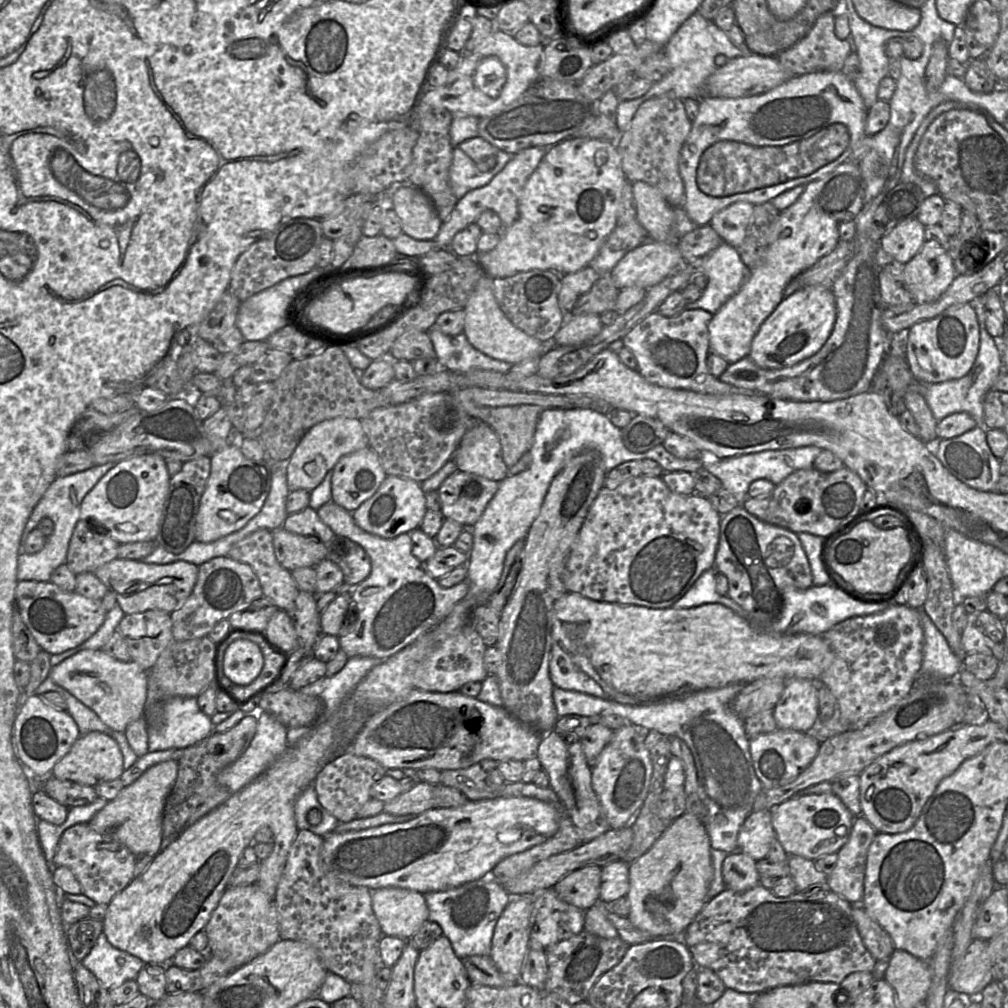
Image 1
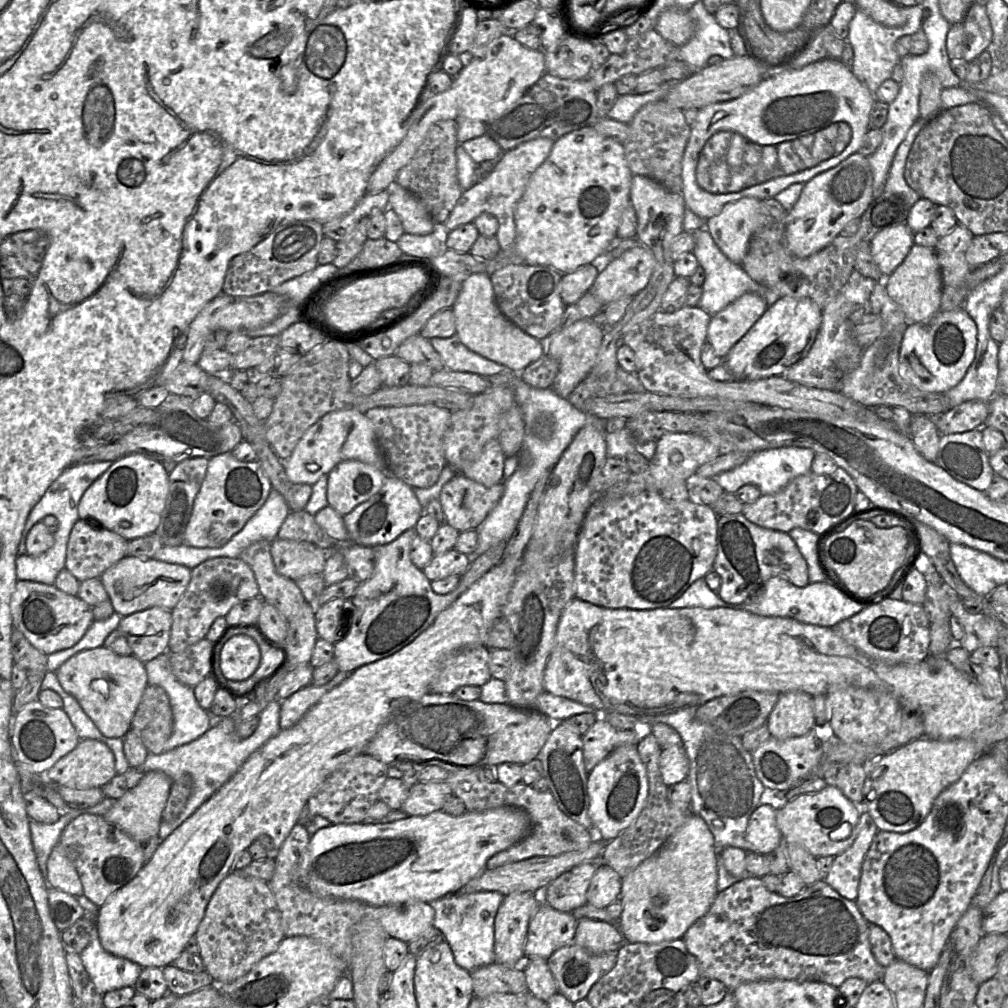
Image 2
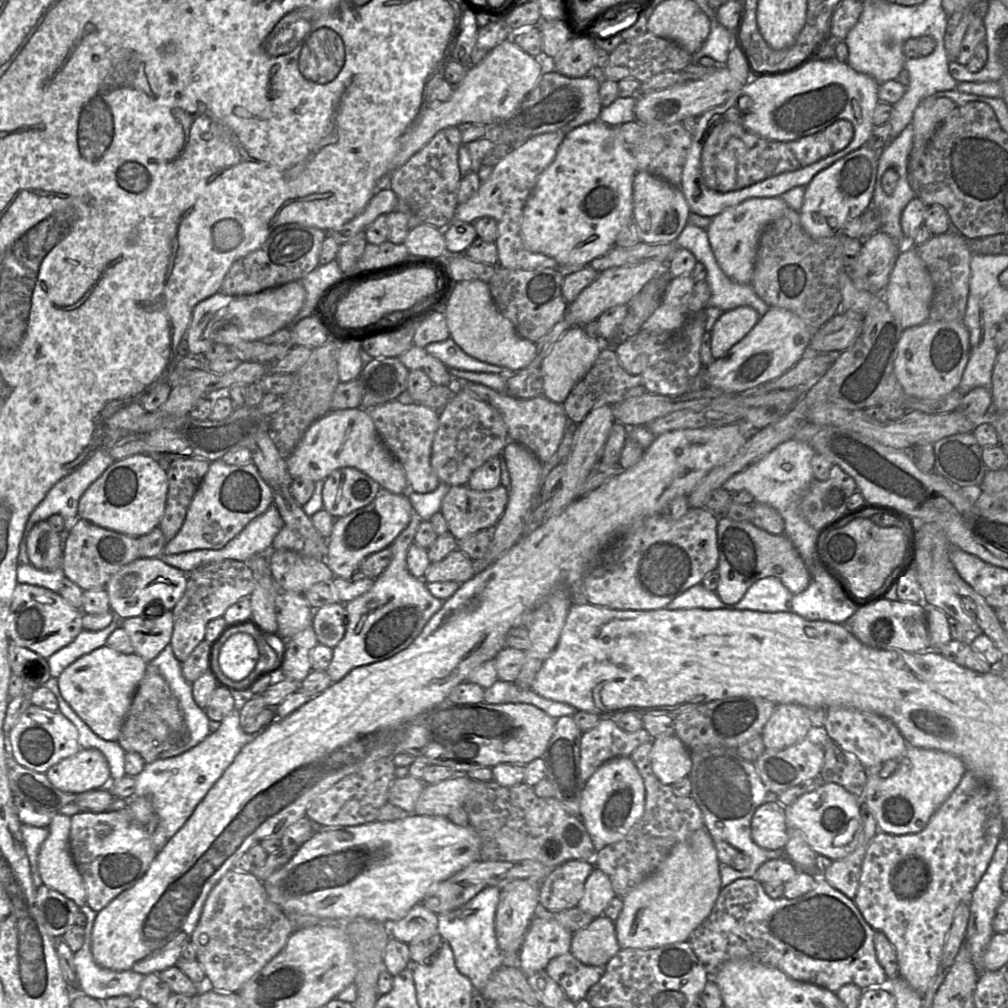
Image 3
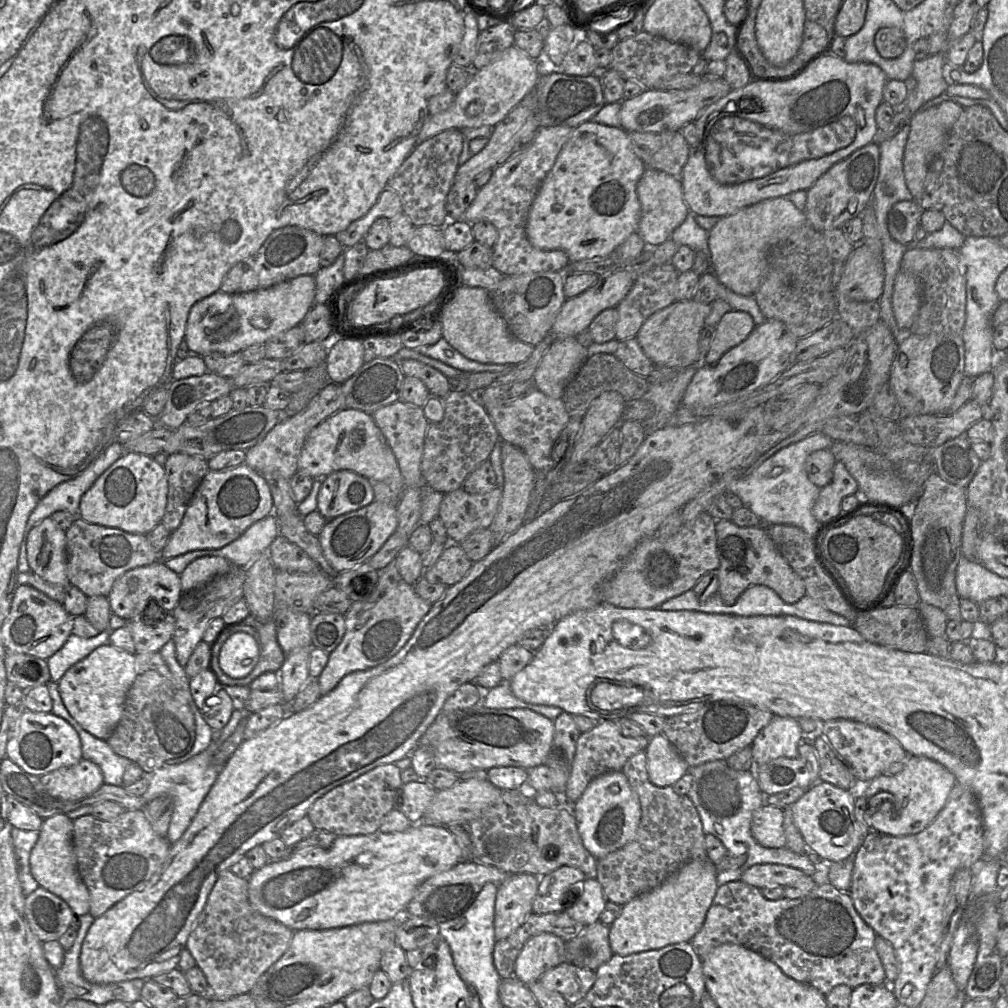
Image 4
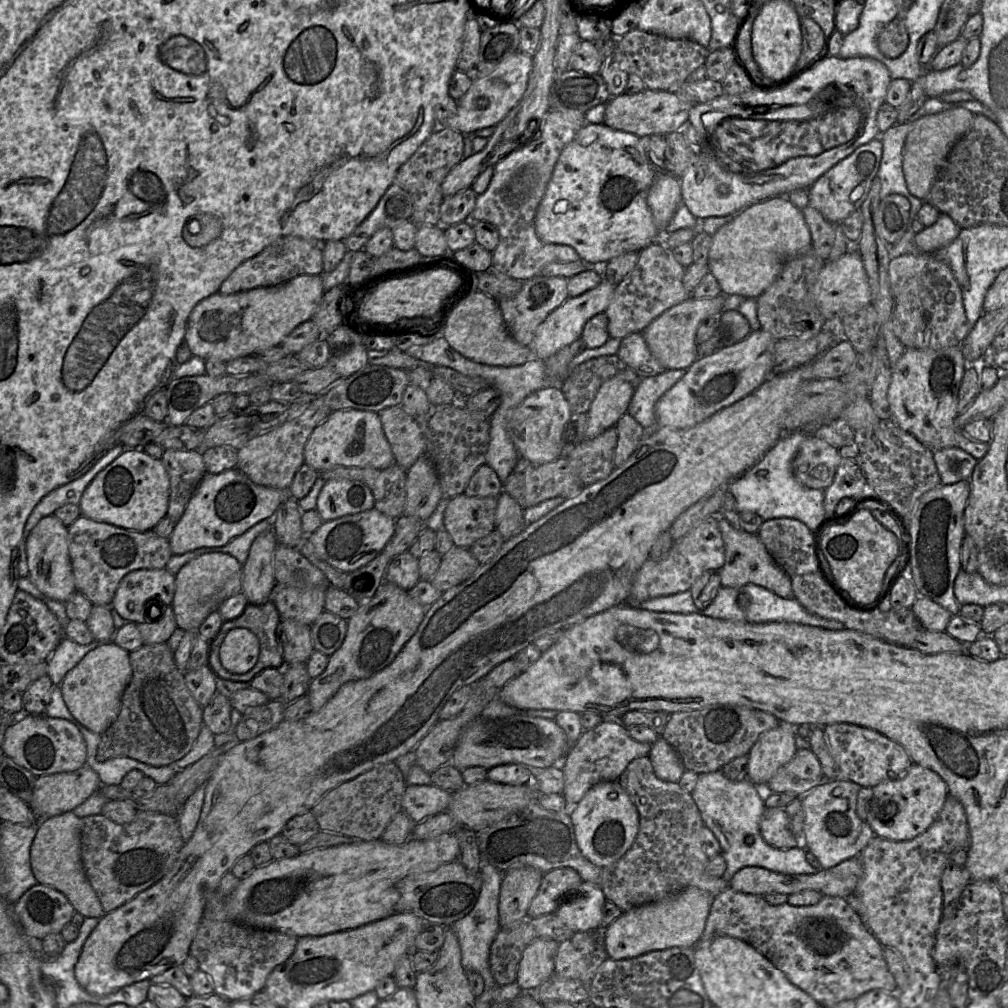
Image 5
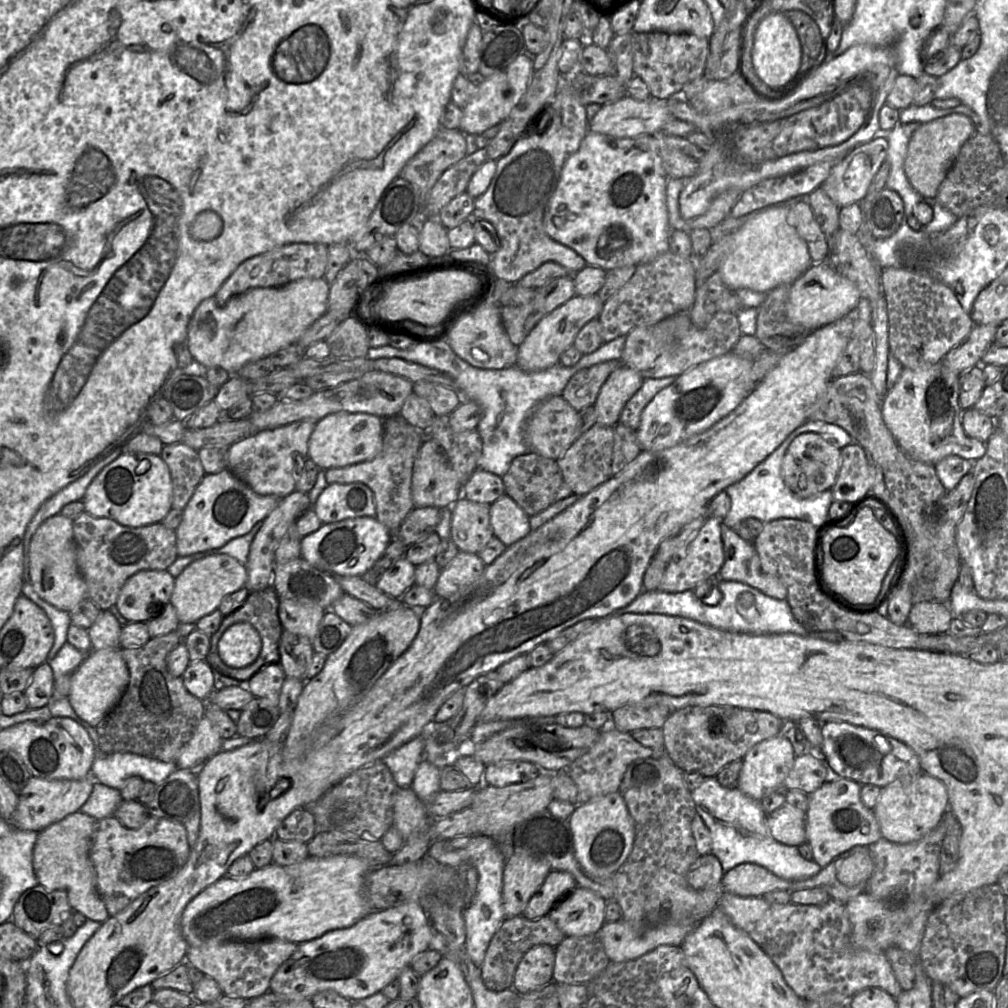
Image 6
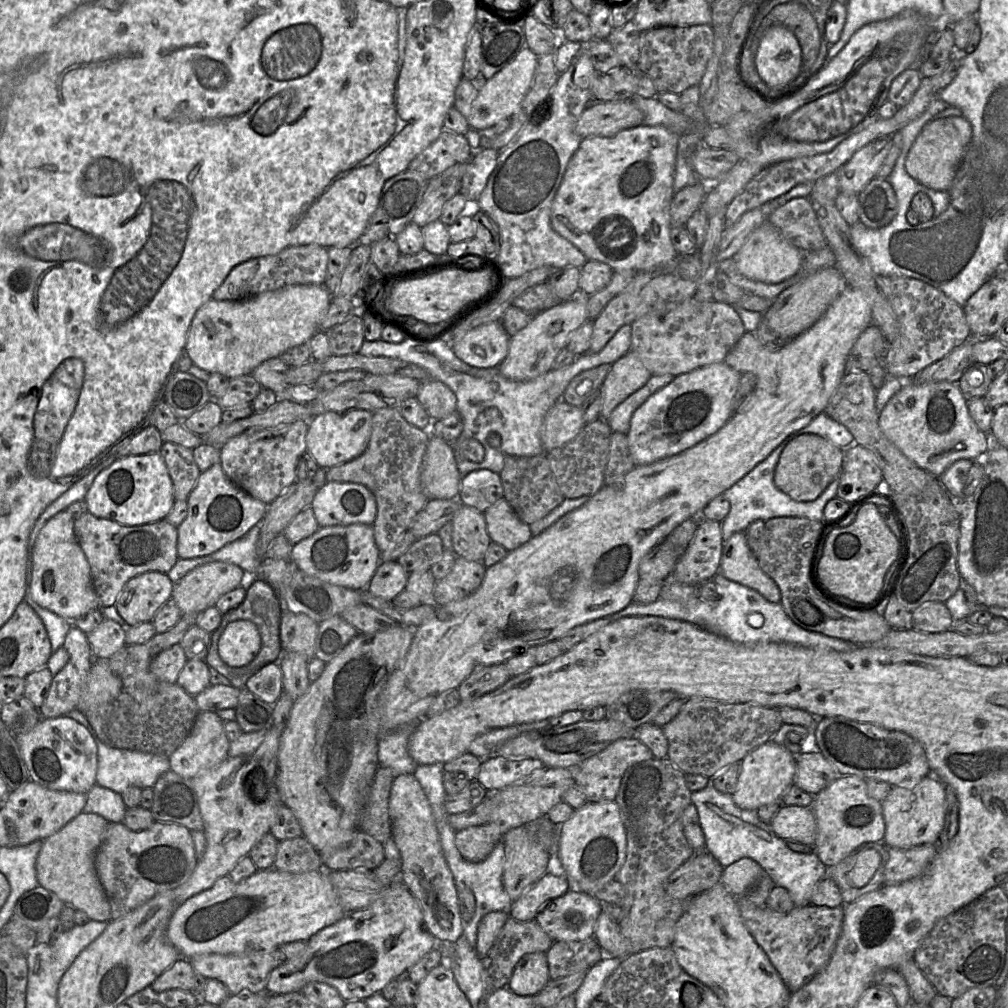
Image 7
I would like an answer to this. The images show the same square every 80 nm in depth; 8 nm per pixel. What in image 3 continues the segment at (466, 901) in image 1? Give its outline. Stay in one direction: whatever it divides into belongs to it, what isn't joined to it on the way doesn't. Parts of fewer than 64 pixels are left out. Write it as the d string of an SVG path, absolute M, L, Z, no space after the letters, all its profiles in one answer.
M489 886L459 908L437 915L438 933L453 951L458 971L472 983L476 993L481 994L495 970L505 963L505 955L498 947L495 935L495 915L501 889Z

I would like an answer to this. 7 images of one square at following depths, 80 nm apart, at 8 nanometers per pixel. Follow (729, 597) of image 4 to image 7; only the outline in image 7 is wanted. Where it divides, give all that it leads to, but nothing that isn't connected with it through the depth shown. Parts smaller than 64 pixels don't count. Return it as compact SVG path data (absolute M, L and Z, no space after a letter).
M745 531L734 533L725 543L720 570L728 580L751 588L772 603L781 603L781 592L773 579L766 575L753 555Z

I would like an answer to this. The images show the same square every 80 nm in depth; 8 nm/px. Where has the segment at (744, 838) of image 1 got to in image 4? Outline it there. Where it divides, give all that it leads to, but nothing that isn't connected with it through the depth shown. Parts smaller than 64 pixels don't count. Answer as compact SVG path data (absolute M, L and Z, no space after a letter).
M765 803L755 811L751 831L754 839L762 846L768 848L785 847L784 810Z

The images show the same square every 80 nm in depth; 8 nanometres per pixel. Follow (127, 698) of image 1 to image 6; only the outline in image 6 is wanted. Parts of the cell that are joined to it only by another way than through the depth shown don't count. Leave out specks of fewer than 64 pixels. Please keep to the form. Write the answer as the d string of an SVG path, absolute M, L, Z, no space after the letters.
M121 649L92 650L72 673L69 702L76 714L95 728L118 705L129 684L129 669Z

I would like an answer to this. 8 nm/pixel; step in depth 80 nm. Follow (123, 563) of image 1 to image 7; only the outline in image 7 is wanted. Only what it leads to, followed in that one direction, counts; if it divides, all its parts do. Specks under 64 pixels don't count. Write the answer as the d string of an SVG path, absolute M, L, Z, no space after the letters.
M149 571L137 575L127 582L118 596L115 604L117 611L131 627L151 622L160 608L172 598L174 585L167 573Z

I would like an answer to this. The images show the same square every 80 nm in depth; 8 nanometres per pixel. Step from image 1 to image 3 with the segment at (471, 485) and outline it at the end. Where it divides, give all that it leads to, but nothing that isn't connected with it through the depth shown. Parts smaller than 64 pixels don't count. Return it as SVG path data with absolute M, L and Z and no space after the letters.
M467 485L451 486L443 497L440 512L443 514L447 530L457 541L481 530L492 530L504 512L508 501L508 488L499 485L493 490L478 491Z

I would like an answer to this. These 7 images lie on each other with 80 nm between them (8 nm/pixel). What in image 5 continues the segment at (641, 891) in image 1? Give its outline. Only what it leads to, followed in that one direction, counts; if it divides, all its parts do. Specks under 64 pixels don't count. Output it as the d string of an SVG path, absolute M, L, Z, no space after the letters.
M691 886L666 899L623 911L619 918L604 928L608 957L623 960L672 947L694 948L701 940L714 898L709 892Z

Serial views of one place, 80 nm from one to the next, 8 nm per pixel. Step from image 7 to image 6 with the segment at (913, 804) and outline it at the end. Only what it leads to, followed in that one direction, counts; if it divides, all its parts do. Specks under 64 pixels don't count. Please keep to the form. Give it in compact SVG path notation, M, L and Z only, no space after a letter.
M924 772L912 777L907 784L900 781L881 788L873 811L882 837L894 843L906 844L920 840L940 823L949 808L949 797L946 786Z

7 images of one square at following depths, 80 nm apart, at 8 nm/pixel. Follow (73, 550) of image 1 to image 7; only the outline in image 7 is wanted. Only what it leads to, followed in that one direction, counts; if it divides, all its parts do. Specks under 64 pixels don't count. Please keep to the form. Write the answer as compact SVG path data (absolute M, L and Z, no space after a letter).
M87 512L75 519L74 531L88 560L100 607L115 605L130 579L149 571L168 573L178 560L177 527L167 519L139 526L125 526Z

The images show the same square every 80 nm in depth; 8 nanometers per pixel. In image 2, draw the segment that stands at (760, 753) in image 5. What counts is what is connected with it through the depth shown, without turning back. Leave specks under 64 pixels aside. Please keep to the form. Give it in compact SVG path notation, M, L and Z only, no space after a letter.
M801 691L780 694L767 720L770 735L783 740L809 733L815 725L813 698Z

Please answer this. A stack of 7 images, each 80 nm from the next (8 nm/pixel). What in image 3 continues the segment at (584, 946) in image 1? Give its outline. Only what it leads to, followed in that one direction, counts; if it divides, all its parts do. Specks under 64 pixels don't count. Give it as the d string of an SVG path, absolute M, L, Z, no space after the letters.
M569 952L553 958L546 972L576 1004L585 1000L587 992L601 979L605 969L604 966L585 965Z

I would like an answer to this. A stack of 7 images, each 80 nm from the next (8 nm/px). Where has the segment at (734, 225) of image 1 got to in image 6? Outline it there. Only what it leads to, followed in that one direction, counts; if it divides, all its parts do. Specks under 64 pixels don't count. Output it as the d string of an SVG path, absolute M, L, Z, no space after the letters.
M774 205L755 212L732 234L732 249L717 271L730 290L746 288L767 293L779 285L792 284L812 265L807 243L787 220L787 207Z

